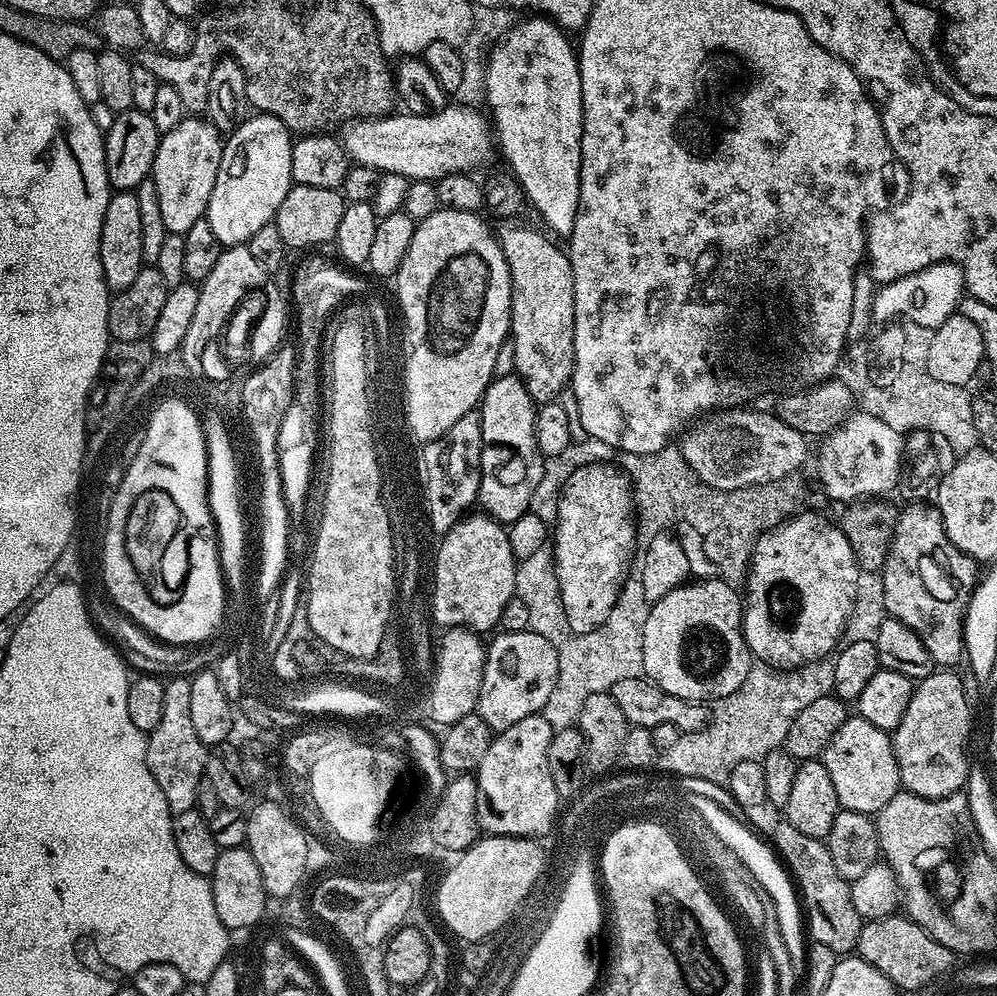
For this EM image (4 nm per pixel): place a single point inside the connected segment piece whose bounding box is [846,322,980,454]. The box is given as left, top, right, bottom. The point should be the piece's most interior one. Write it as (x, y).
(895, 386)

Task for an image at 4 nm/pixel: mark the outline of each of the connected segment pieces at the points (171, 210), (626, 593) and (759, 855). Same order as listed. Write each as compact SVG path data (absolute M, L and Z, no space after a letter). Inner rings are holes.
M186 118L174 130L161 135L150 178L158 190L162 222L166 222L169 233L183 234L194 222L205 219L210 194L214 192L214 178L220 176L218 166L223 153L222 134L207 118Z
M629 575L620 586L614 610L606 614L606 622L588 632L588 640L576 640L576 644L568 648L568 660L558 660L558 678L542 713L552 729L565 728L575 722L582 702L586 702L590 694L609 691L614 682L622 682L622 678L644 676L642 638L649 607L639 575Z
M686 788L684 803L687 809L694 808L699 812L699 819L707 825L712 833L720 835L722 840L734 851L734 854L742 859L745 871L766 890L768 898L774 902L779 933L782 934L782 940L786 943L791 964L797 974L803 973L807 967L807 943L802 906L791 873L788 872L775 849L728 812L718 801L696 792L694 788Z

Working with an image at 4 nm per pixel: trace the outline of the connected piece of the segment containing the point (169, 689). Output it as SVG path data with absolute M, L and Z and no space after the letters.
M187 675L176 676L164 685L162 694L162 719L158 726L147 733L148 749L146 762L150 766L150 774L154 774L154 782L158 782L158 790L168 803L168 809L174 814L195 808L198 798L198 786L206 778L208 767L209 745L198 738L194 731L194 722L190 719L190 686L191 679Z

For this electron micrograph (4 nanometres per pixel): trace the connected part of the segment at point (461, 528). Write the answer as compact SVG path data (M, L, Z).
M487 514L472 515L465 515L449 532L443 533L441 540L444 541L439 541L434 621L441 629L470 628L473 632L488 634L493 631L492 627L499 625L503 607L516 594L518 561L510 550L507 527Z

